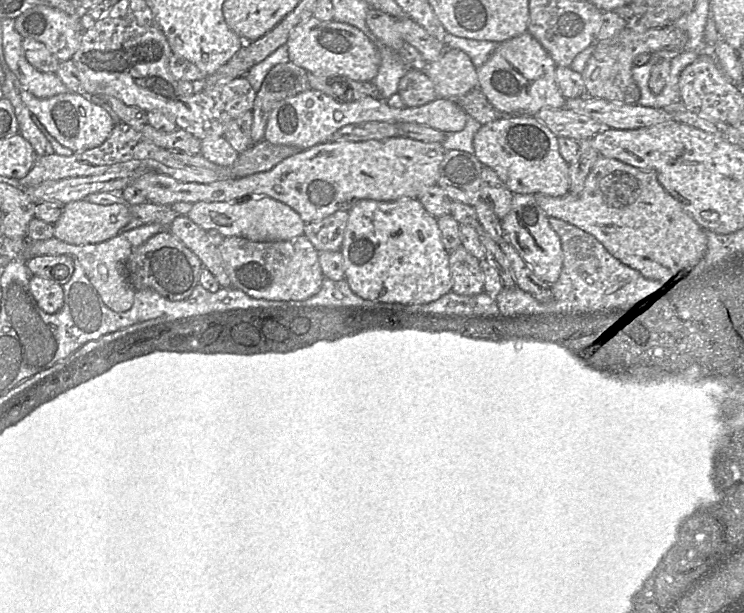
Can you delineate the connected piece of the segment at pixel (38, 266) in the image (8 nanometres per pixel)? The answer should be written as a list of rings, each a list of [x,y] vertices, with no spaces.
[[[68,254],[34,256],[27,259],[26,266],[31,275],[50,279],[62,286],[73,275],[74,257]]]

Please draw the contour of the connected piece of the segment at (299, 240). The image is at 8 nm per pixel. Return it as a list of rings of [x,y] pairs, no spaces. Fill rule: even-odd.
[[[303,234],[287,241],[255,242],[243,237],[225,237],[218,246],[231,286],[254,298],[305,300],[316,294],[324,279],[318,251]]]

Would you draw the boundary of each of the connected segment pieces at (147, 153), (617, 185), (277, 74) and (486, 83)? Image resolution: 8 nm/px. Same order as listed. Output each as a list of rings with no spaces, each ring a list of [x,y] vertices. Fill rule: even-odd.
[[[121,122],[114,126],[110,136],[100,146],[88,149],[82,153],[73,153],[71,156],[52,154],[40,157],[30,172],[15,183],[22,189],[27,190],[48,180],[102,174],[112,166],[128,161],[140,161],[149,169],[169,175],[181,182],[210,184],[222,179],[228,179],[228,176],[221,176],[214,170],[183,164],[172,155],[170,150],[157,146],[142,133]]]
[[[599,156],[595,162],[593,168],[591,169],[589,175],[584,184],[583,191],[578,195],[573,195],[571,192],[560,197],[552,197],[542,193],[534,195],[537,204],[545,212],[545,214],[550,218],[558,218],[569,224],[572,224],[581,230],[594,236],[605,248],[606,250],[616,259],[618,259],[623,264],[639,271],[644,277],[657,281],[657,282],[671,282],[669,288],[673,290],[678,290],[682,285],[684,285],[686,280],[693,277],[698,271],[701,270],[701,261],[705,256],[707,250],[707,237],[702,229],[694,219],[687,213],[683,208],[681,203],[672,197],[659,183],[657,179],[657,174],[654,170],[644,170],[635,168],[628,164],[625,164],[616,159],[606,158]]]
[[[293,62],[274,66],[256,93],[251,138],[253,144],[264,140],[265,129],[274,107],[282,100],[311,89],[307,71]]]
[[[529,31],[497,44],[488,60],[477,69],[479,89],[503,116],[534,116],[541,109],[566,107],[555,79],[556,64]]]

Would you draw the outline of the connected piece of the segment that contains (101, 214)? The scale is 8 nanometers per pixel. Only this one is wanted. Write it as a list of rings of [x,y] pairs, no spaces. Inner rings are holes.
[[[87,200],[65,204],[64,211],[54,224],[54,236],[73,245],[95,244],[104,242],[121,233],[121,229],[132,219],[127,203],[100,205]]]

